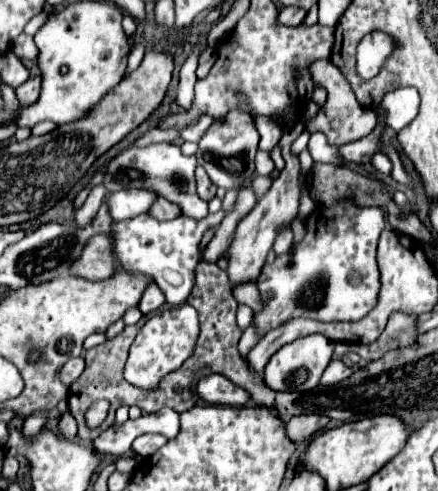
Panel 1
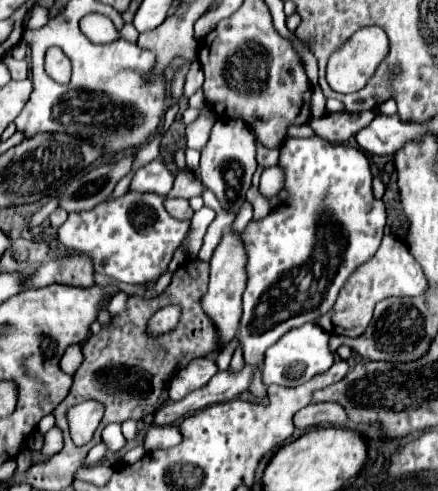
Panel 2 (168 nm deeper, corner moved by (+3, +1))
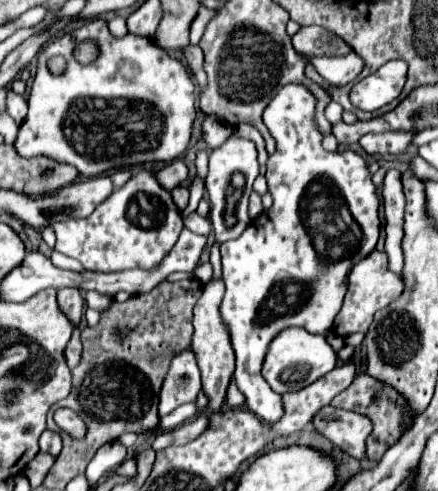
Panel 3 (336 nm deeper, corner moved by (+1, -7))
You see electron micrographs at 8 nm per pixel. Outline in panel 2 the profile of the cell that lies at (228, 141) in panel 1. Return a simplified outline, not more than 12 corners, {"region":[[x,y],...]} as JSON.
{"region":[[216,120],[200,180],[238,214],[256,172],[254,130]]}

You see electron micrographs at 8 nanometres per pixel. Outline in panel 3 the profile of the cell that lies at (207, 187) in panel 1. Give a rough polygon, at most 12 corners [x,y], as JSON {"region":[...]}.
{"region":[[176,186],[172,200],[182,210],[188,206],[188,188]]}

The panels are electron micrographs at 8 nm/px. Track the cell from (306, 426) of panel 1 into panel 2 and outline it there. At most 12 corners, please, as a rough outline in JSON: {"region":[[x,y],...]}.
{"region":[[336,402],[308,404],[294,416],[296,428],[346,424]]}

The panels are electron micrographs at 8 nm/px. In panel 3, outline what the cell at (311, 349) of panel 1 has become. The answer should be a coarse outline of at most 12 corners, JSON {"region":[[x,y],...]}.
{"region":[[288,328],[262,372],[274,392],[310,386],[336,368],[326,336]]}

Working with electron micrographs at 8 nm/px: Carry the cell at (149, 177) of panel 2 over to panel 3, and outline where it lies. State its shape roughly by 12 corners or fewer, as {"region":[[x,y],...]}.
{"region":[[174,160],[156,172],[164,190],[180,186],[188,178],[182,160]]}

